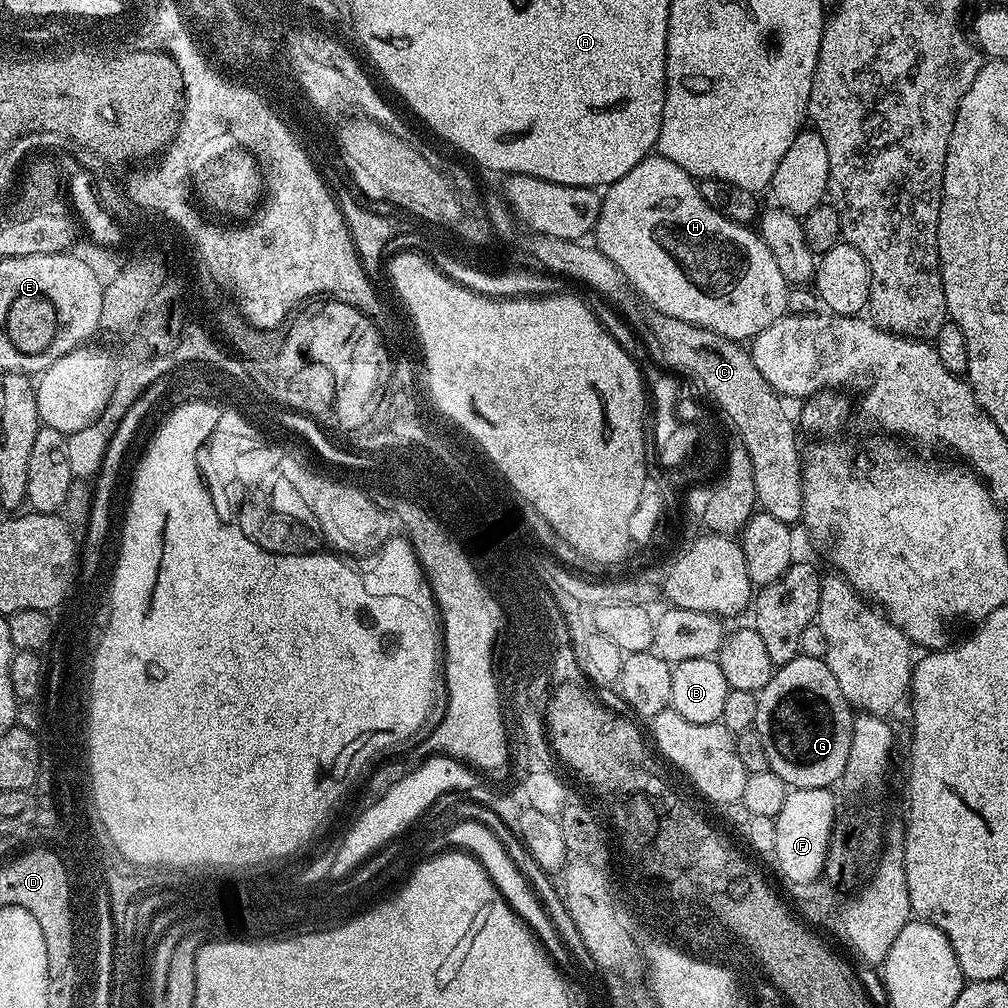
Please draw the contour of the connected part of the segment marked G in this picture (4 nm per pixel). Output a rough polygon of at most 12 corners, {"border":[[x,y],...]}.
{"border":[[795,656],[758,693],[770,771],[826,788],[854,709],[827,663]]}

